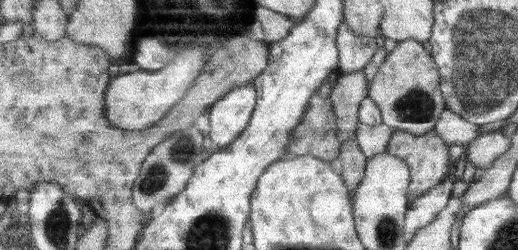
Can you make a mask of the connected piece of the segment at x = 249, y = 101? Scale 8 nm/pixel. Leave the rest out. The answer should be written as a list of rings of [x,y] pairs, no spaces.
[[[253,83],[233,88],[211,106],[209,136],[216,149],[232,145],[249,128],[257,108],[257,90]]]

